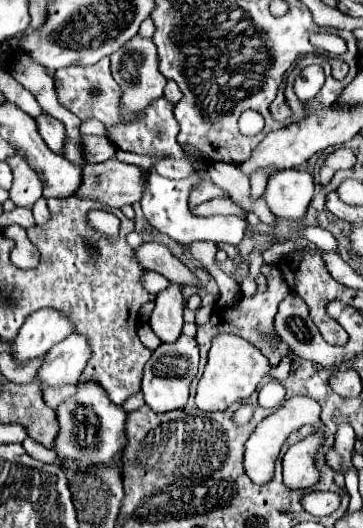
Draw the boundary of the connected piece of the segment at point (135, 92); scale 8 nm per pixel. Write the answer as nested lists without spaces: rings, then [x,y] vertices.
[[[135,34],[121,50],[117,50],[111,56],[111,72],[113,72],[113,78],[117,80],[117,84],[123,90],[121,110],[129,118],[135,116],[135,114],[139,114],[141,110],[145,110],[151,100],[163,96],[163,86],[167,84],[167,80],[159,72],[157,48],[155,48],[155,44],[153,44],[151,38],[141,38],[139,34]]]

